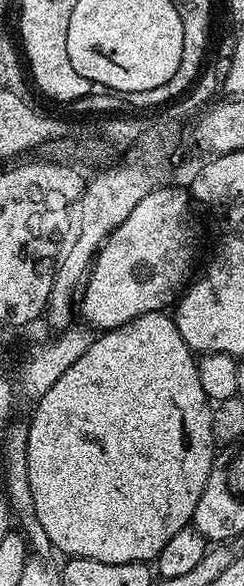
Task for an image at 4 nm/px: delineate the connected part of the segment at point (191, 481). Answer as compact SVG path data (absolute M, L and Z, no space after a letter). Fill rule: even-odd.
M168 313L144 314L113 330L106 330L97 337L101 338L93 338L89 347L73 359L71 368L67 368L67 372L63 372L63 376L59 376L55 384L44 387L45 395L38 400L37 407L33 410L33 418L28 419L27 476L31 476L31 496L35 496L35 512L39 516L39 524L43 524L47 536L51 536L54 551L62 555L65 553L69 558L103 560L103 564L149 564L159 556L159 552L163 552L163 544L167 544L167 540L171 540L175 532L192 523L195 504L199 504L199 496L203 496L207 476L215 465L211 403L203 392L203 387L199 385L194 351L189 349L183 336L179 336L179 328Z

